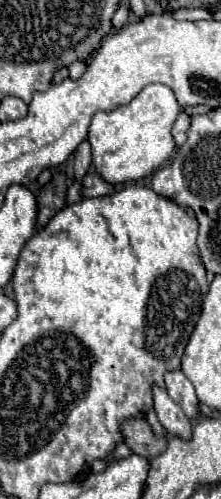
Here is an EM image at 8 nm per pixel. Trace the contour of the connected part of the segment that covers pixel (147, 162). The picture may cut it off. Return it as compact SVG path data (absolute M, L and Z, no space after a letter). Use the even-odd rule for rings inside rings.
M149 84L129 104L109 112L97 112L89 126L89 142L97 172L111 184L125 184L151 176L175 150L171 128L179 112L181 106L177 104L175 92L165 84Z

